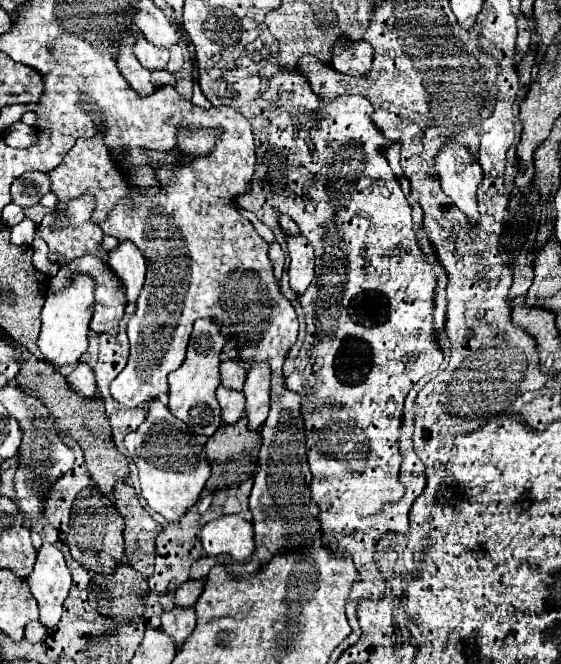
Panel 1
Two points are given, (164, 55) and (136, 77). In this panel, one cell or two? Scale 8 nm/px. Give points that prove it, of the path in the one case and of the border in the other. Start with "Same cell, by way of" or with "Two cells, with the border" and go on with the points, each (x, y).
Two cells, with the border (136, 38), (135, 45), (133, 45), (134, 52), (140, 64), (151, 71)

